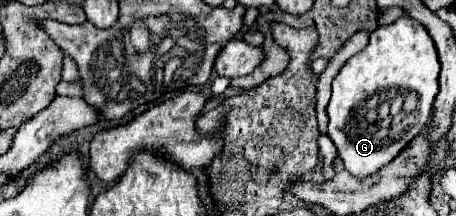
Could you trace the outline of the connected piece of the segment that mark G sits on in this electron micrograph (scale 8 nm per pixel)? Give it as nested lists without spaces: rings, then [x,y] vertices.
[[[398,18],[396,22],[388,26],[378,26],[370,34],[368,46],[354,54],[342,70],[336,74],[332,82],[332,98],[328,102],[328,136],[338,148],[338,156],[344,162],[344,168],[356,176],[366,178],[378,172],[382,166],[386,166],[410,140],[414,140],[418,134],[422,134],[426,122],[432,116],[434,98],[438,94],[438,74],[440,74],[440,62],[436,56],[434,42],[430,40],[430,34],[422,24],[418,24],[414,18]]]

